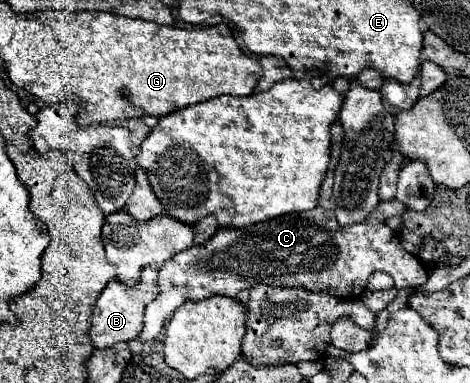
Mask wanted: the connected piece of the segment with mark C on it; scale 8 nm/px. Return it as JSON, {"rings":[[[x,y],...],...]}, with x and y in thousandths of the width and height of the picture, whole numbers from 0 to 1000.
{"rings":[[[719,313],[702,329],[702,355],[706,418],[681,486],[677,538],[655,554],[604,559],[528,595],[464,595],[443,632],[426,642],[417,637],[391,653],[391,663],[374,663],[349,684],[349,695],[336,705],[340,768],[311,799],[306,862],[294,872],[294,893],[332,888],[332,877],[345,867],[345,851],[396,783],[430,783],[451,768],[498,778],[515,752],[536,752],[553,736],[566,736],[570,747],[643,747],[664,762],[711,768],[715,778],[766,773],[787,715],[804,705],[826,710],[847,757],[906,742],[906,695],[889,668],[868,663],[851,637],[847,611],[817,585],[821,569],[860,559],[864,543],[851,527],[809,527],[800,554],[779,580],[740,595],[719,590],[711,564],[715,538],[706,522],[706,449],[728,386],[728,329]]]}

